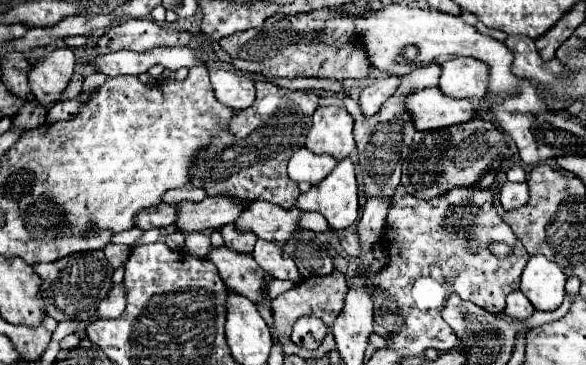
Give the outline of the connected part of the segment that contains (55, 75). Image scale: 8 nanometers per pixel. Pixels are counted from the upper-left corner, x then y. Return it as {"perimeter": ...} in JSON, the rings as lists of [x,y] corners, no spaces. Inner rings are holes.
{"perimeter":[[[68,46],[52,48],[38,58],[28,70],[30,90],[34,92],[36,100],[42,104],[60,100],[60,94],[74,74],[74,64],[76,58]]]}

